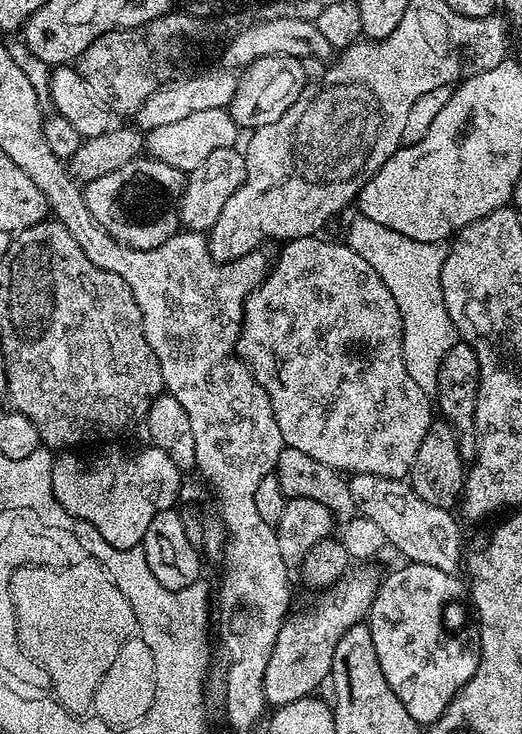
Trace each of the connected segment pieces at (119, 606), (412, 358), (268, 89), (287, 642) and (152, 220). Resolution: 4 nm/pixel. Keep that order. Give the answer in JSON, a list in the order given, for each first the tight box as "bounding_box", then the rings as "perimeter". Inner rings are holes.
[{"bounding_box":[10,560,137,714],"perimeter":[[[83,560],[80,564],[69,564],[67,566],[25,566],[17,568],[10,578],[10,598],[16,615],[18,642],[24,648],[24,651],[32,657],[35,664],[39,664],[47,670],[48,677],[52,682],[52,693],[56,695],[57,704],[73,714],[90,710],[89,701],[94,698],[94,690],[98,690],[98,682],[102,682],[102,676],[114,662],[118,650],[122,650],[126,640],[133,636],[137,629],[134,610],[130,610],[130,602],[126,602],[126,598],[122,598],[122,590],[118,590],[118,586],[114,586],[114,582],[108,577],[108,573],[105,572],[102,565],[97,564],[94,560]]]},{"bounding_box":[346,214,458,397],"perimeter":[[[359,214],[353,216],[348,224],[346,243],[352,247],[354,254],[366,258],[366,262],[374,266],[378,278],[386,282],[386,290],[394,294],[394,302],[398,302],[404,323],[402,350],[406,371],[428,397],[435,397],[442,358],[446,358],[446,354],[458,343],[456,328],[450,322],[440,285],[447,247],[443,243],[414,242],[414,238],[406,238],[394,230],[386,230],[386,226],[378,226],[378,222],[370,222],[370,218]]]},{"bounding_box":[227,56,305,130],"perimeter":[[[271,56],[258,58],[250,67],[239,73],[234,90],[234,98],[228,103],[227,110],[234,118],[237,129],[255,130],[262,126],[270,126],[294,106],[294,102],[304,93],[305,65],[289,56]]]},{"bounding_box":[264,566,381,709],"perimeter":[[[360,566],[357,570],[349,571],[348,575],[327,593],[328,596],[317,608],[304,612],[301,616],[289,615],[285,620],[282,630],[278,634],[278,642],[274,642],[274,654],[270,654],[270,663],[266,666],[266,678],[264,679],[264,699],[273,709],[286,706],[290,702],[298,702],[298,698],[306,698],[317,691],[320,683],[327,681],[332,674],[334,662],[334,650],[338,647],[338,641],[342,634],[350,630],[350,626],[361,623],[367,617],[372,608],[374,598],[380,589],[381,577],[371,572],[371,567]]]},{"bounding_box":[82,158,185,250],"perimeter":[[[140,158],[122,166],[122,170],[114,170],[114,174],[94,178],[94,182],[83,185],[82,191],[90,214],[98,218],[118,243],[128,248],[150,250],[162,246],[162,242],[176,235],[181,227],[180,196],[184,192],[185,179],[182,170],[166,166],[166,162]]]}]

